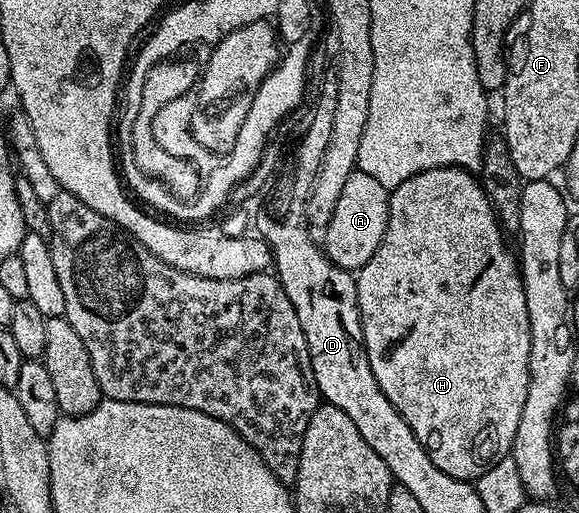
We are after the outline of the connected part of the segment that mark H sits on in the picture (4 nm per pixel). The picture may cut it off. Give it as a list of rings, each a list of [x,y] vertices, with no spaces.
[[[439,167],[438,169],[426,169],[422,173],[418,173],[414,177],[410,177],[406,181],[402,181],[402,185],[391,188],[389,197],[389,221],[385,235],[382,237],[381,243],[377,247],[377,251],[370,261],[366,261],[364,267],[361,267],[356,275],[356,292],[358,293],[358,309],[360,310],[360,324],[362,325],[362,333],[364,334],[364,348],[368,354],[370,361],[370,369],[374,373],[374,381],[378,381],[378,385],[382,389],[382,393],[386,393],[386,397],[390,397],[390,405],[394,405],[394,409],[398,409],[398,413],[402,413],[402,417],[406,421],[406,425],[410,425],[410,429],[414,433],[414,437],[418,437],[418,441],[422,445],[422,449],[430,457],[430,461],[434,461],[434,465],[438,465],[438,469],[442,469],[442,473],[446,473],[455,479],[467,479],[469,481],[477,481],[492,466],[498,465],[503,459],[509,458],[512,453],[512,442],[514,441],[514,433],[518,433],[518,420],[522,417],[522,405],[526,405],[526,393],[528,392],[528,366],[530,365],[530,317],[526,309],[526,293],[524,292],[524,276],[518,266],[517,256],[508,249],[509,240],[503,231],[500,230],[500,224],[497,223],[495,210],[491,202],[487,199],[487,195],[481,187],[481,180],[477,178],[473,172],[463,171],[461,167]]]

